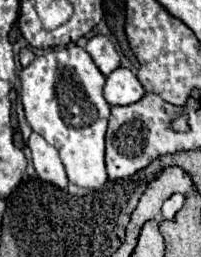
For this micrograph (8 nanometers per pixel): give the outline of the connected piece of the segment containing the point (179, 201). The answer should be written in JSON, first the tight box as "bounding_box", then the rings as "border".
{"bounding_box":[162,193,184,221],"border":[[[180,193],[172,195],[172,197],[162,205],[162,219],[172,221],[172,219],[176,217],[176,213],[182,209],[182,205],[184,205],[184,195],[180,195]]]}

